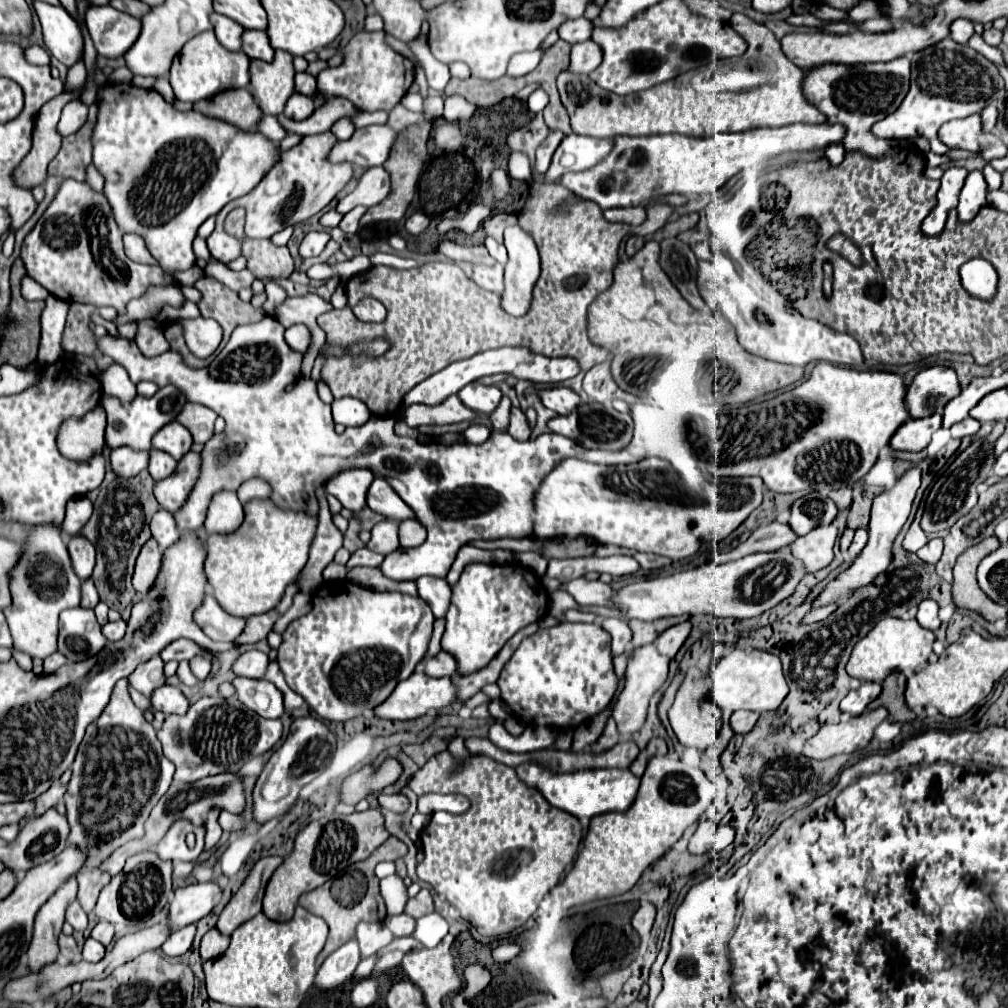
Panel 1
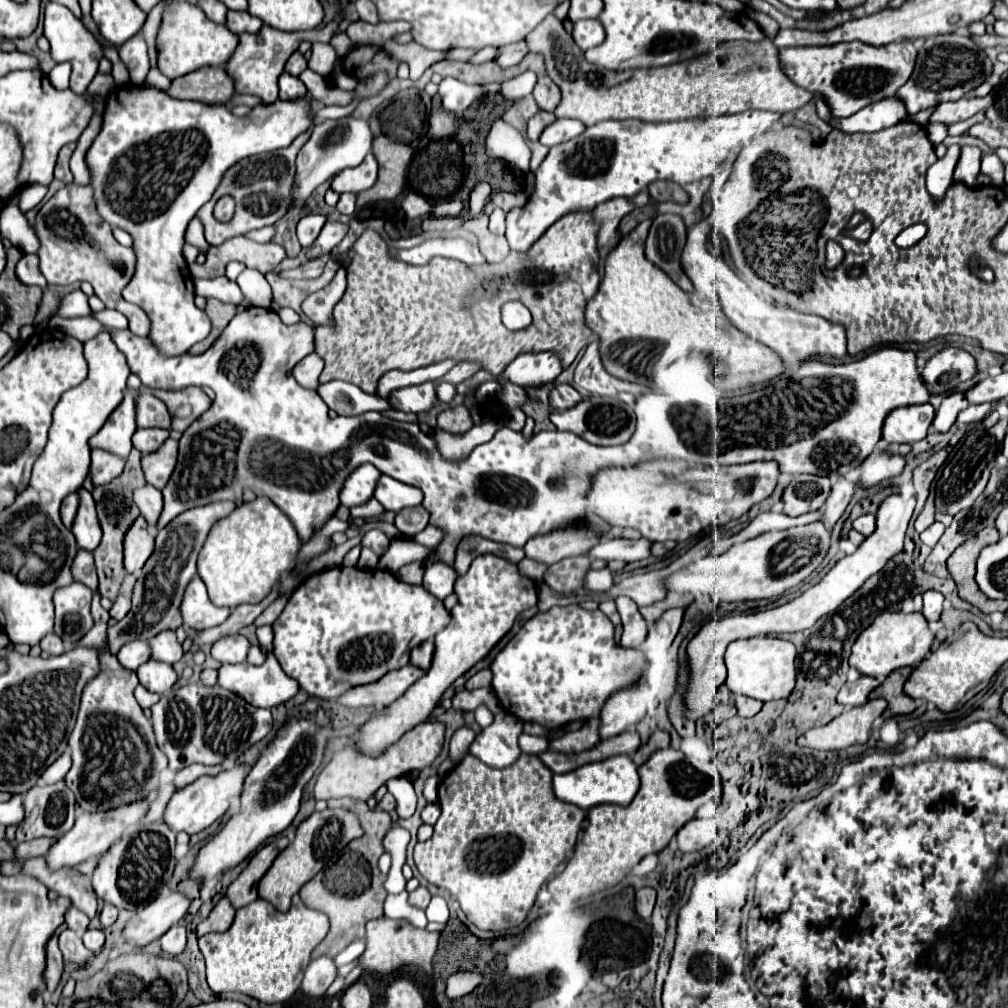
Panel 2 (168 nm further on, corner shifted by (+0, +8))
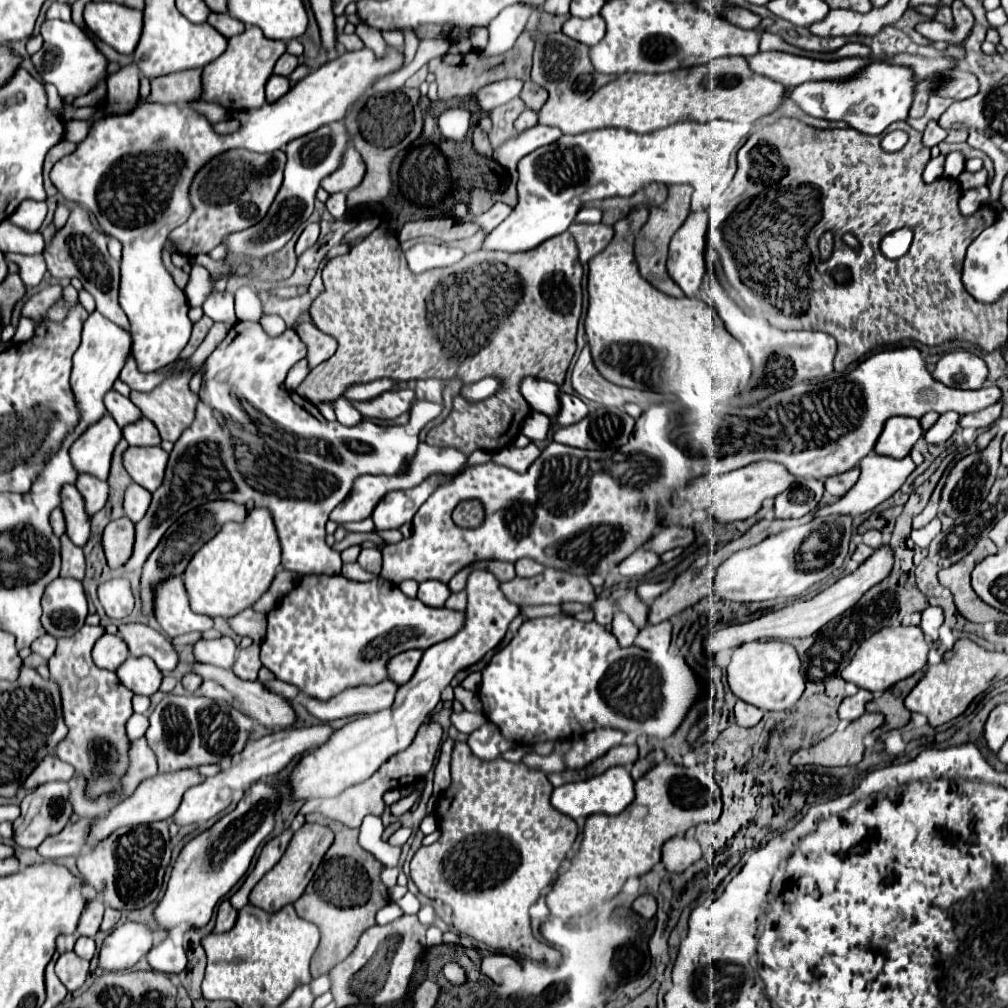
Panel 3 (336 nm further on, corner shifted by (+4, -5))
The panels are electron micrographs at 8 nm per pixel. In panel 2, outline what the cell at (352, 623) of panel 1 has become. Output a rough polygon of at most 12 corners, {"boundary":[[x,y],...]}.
{"boundary":[[335,566],[299,584],[273,654],[337,700],[451,616],[423,586]]}

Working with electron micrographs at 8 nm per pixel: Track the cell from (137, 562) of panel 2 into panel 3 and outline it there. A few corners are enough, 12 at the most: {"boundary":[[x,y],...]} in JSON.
{"boundary":[[115,519],[103,531],[111,569],[121,567],[135,541],[131,519]]}

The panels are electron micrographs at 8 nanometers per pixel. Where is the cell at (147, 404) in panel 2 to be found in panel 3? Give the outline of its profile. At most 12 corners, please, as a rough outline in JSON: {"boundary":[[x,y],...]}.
{"boundary":[[115,389],[103,403],[119,427],[133,423],[141,411]]}

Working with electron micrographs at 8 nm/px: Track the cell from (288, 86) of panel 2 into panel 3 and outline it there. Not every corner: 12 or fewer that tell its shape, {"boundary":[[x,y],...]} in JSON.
{"boundary":[[271,75],[265,91],[273,103],[289,91],[289,79]]}

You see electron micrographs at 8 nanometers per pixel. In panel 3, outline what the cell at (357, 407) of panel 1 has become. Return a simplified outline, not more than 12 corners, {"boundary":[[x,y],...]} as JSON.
{"boundary":[[345,397],[335,401],[337,421],[357,425],[361,413]]}

